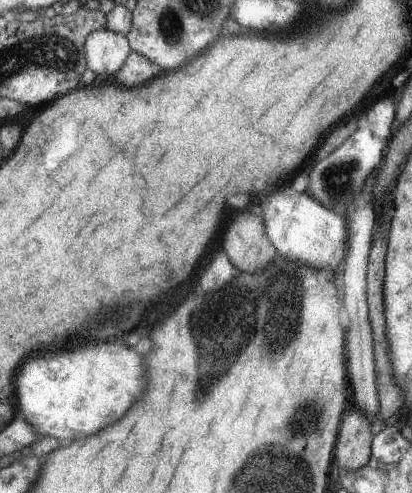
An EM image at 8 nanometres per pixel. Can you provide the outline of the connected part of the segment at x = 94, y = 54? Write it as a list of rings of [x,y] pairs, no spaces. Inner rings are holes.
[[[105,28],[91,33],[85,44],[87,66],[99,80],[113,76],[132,53],[128,38]]]

